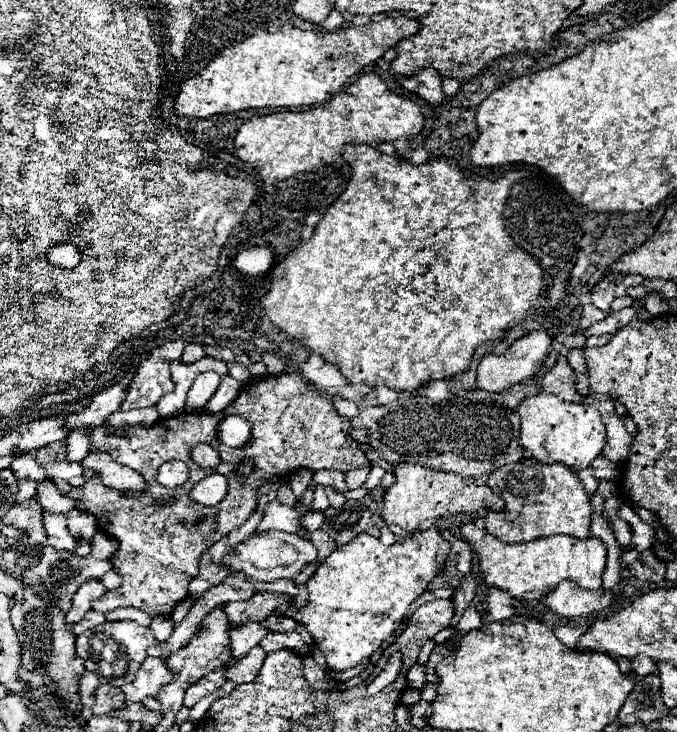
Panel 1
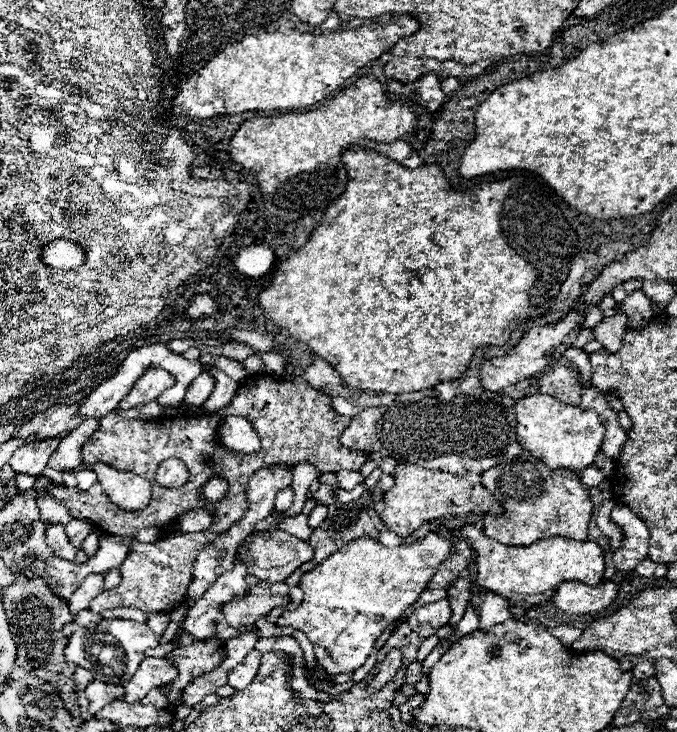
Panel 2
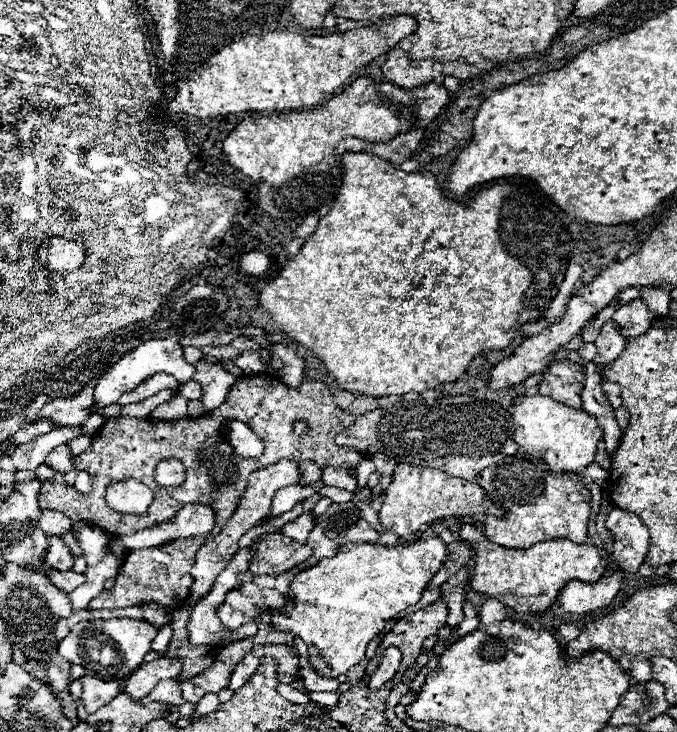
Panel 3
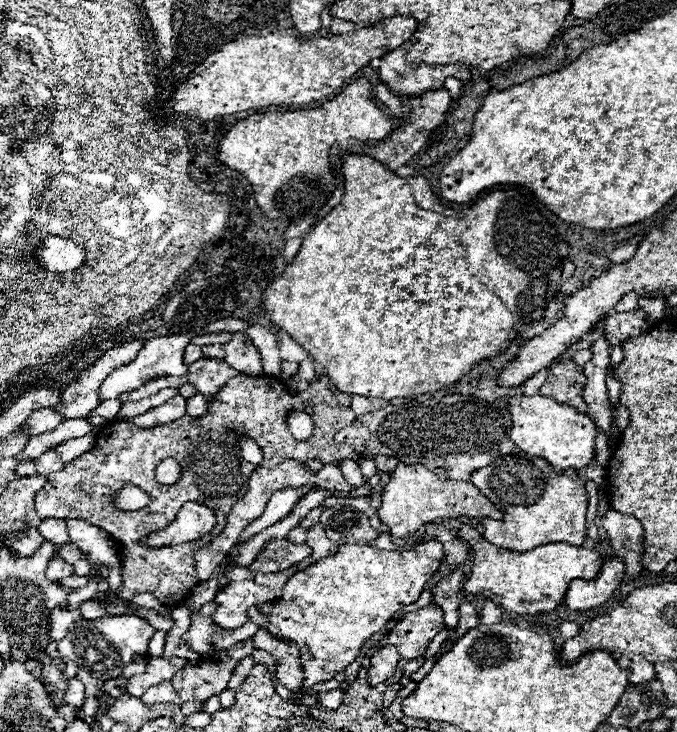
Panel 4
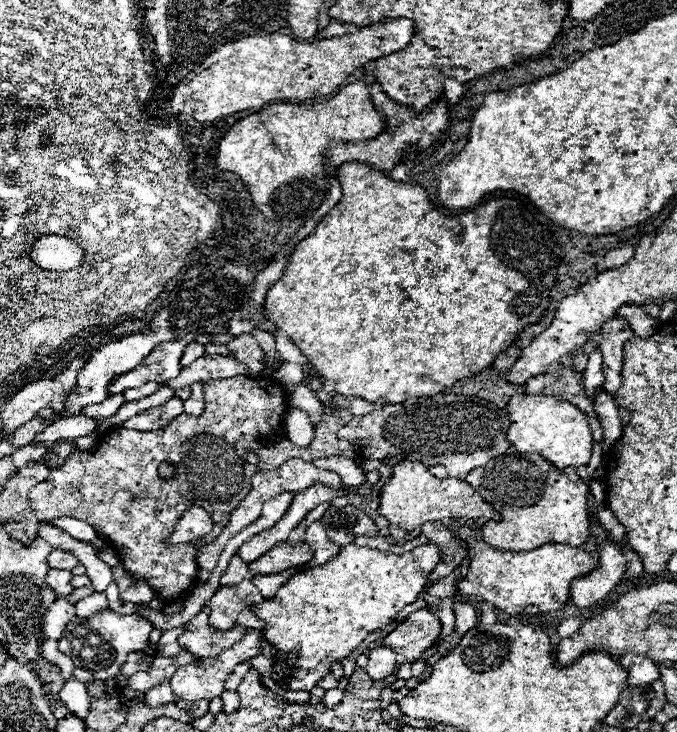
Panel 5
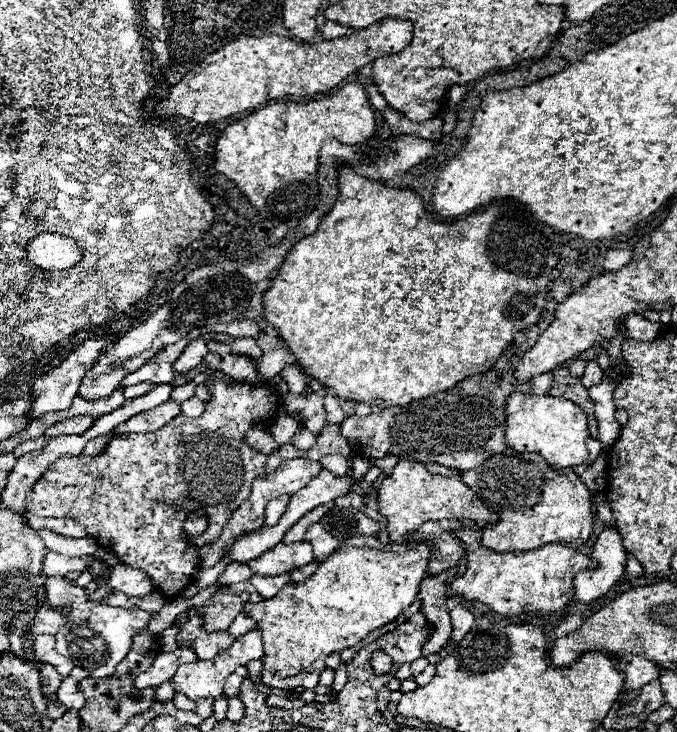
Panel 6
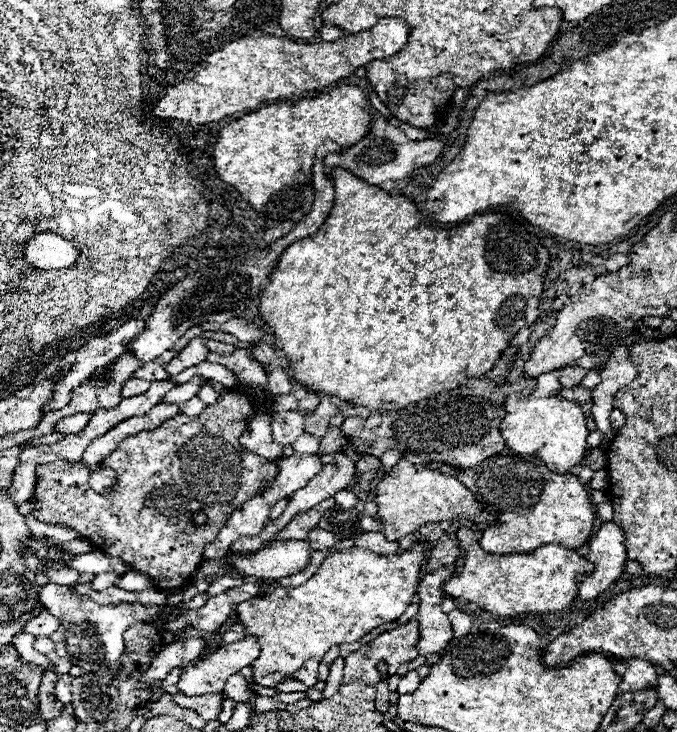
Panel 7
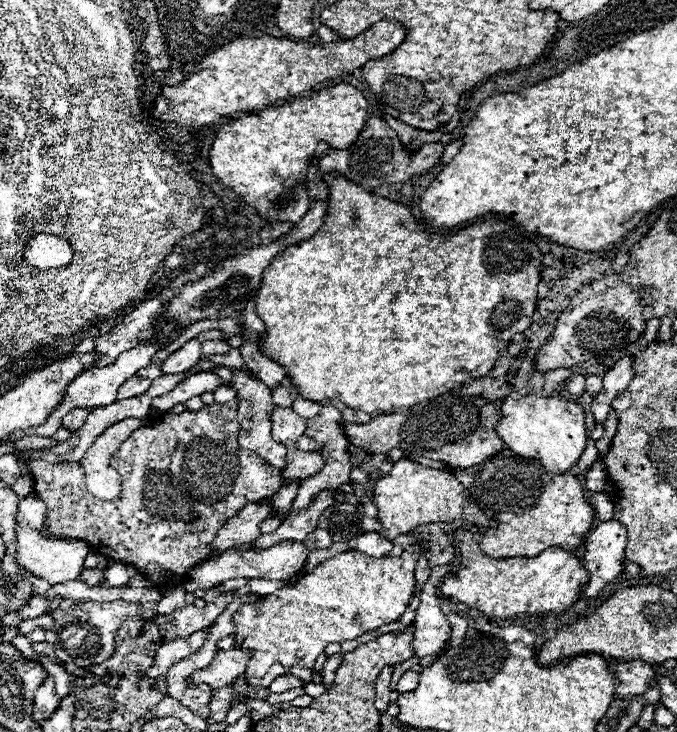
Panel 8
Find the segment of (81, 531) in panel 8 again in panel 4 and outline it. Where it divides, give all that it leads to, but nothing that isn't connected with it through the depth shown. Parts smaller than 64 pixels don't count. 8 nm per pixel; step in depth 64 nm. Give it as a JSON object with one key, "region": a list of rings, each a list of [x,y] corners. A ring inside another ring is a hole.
{"region":[[[238,374],[232,380],[228,380],[228,384],[224,384],[218,394],[214,396],[212,402],[208,402],[206,414],[192,418],[192,416],[182,416],[180,420],[174,420],[170,424],[162,424],[156,428],[136,428],[130,422],[110,422],[106,424],[100,432],[98,432],[98,440],[94,444],[94,448],[90,452],[84,452],[82,456],[70,460],[64,470],[60,472],[52,472],[48,474],[46,484],[36,492],[34,496],[34,506],[36,512],[40,516],[40,520],[46,518],[80,518],[86,520],[94,526],[98,526],[100,530],[108,532],[116,542],[118,542],[118,552],[120,552],[120,566],[122,566],[122,586],[120,586],[120,598],[130,602],[134,594],[138,592],[152,592],[164,606],[178,606],[186,600],[186,596],[190,594],[190,590],[198,584],[198,576],[196,576],[196,564],[194,564],[194,554],[196,550],[200,550],[200,546],[206,546],[212,538],[216,538],[220,534],[220,530],[226,526],[226,518],[232,512],[232,506],[248,492],[248,478],[250,474],[258,468],[250,462],[244,462],[240,458],[240,436],[250,436],[262,450],[262,468],[274,468],[284,460],[320,460],[324,464],[336,464],[340,458],[350,458],[350,460],[358,460],[356,452],[348,446],[348,444],[338,444],[334,440],[334,434],[342,428],[346,428],[348,424],[352,424],[352,420],[356,418],[356,414],[350,408],[344,408],[338,404],[338,400],[334,398],[330,386],[328,386],[328,378],[320,378],[316,382],[310,384],[310,388],[302,390],[300,394],[292,394],[288,392],[288,388],[272,378],[272,376],[244,376]],[[294,412],[308,412],[314,420],[314,432],[306,442],[298,442],[292,438],[292,434],[288,432],[288,416]],[[164,458],[174,458],[180,468],[182,468],[182,476],[176,484],[166,486],[166,484],[158,484],[154,470],[156,466],[164,460]],[[126,484],[134,484],[138,488],[142,488],[148,496],[150,502],[148,506],[134,510],[134,512],[124,512],[124,510],[116,510],[114,508],[114,500],[116,494],[126,486]],[[184,502],[198,502],[206,508],[210,508],[216,516],[216,528],[202,536],[200,540],[194,542],[186,542],[176,546],[160,546],[160,548],[144,548],[138,542],[144,536],[150,536],[152,532],[160,530],[162,526],[172,524],[172,520],[176,520],[180,508],[184,506]]]}

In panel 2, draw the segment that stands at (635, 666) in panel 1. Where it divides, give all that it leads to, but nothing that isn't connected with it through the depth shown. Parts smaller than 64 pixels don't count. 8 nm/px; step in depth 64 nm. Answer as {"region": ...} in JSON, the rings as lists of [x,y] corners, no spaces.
{"region":[[[640,658],[640,660],[634,664],[634,668],[632,668],[632,676],[636,676],[636,678],[650,678],[650,676],[654,676],[654,666],[652,666],[652,662]]]}

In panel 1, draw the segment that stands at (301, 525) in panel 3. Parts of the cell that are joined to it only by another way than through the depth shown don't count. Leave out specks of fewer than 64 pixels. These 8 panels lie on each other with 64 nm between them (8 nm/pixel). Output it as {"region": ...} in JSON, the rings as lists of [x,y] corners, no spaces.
{"region":[[[280,502],[268,504],[266,514],[264,514],[264,522],[260,522],[258,532],[280,530],[280,532],[288,532],[288,534],[296,534],[296,536],[304,538],[308,532],[300,526],[300,518],[302,518],[302,514],[296,508],[284,506]]]}

